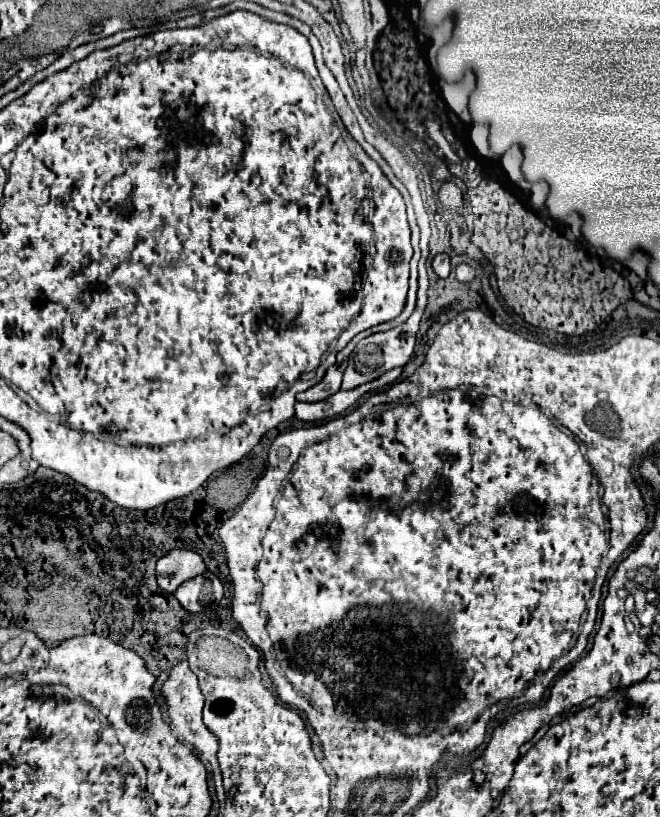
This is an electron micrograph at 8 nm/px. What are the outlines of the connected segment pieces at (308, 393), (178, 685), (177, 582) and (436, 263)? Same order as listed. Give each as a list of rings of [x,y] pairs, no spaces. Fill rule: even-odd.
[[[351,342],[343,352],[339,352],[337,364],[327,370],[325,378],[323,378],[319,384],[315,384],[313,388],[297,394],[297,400],[299,400],[299,402],[319,402],[319,400],[325,400],[325,398],[329,398],[331,394],[335,394],[335,392],[341,388],[343,364],[345,364],[345,360],[347,360],[347,356],[351,354],[353,348],[355,348],[355,342]]]
[[[179,662],[171,672],[167,682],[163,684],[163,696],[167,698],[169,704],[169,716],[171,716],[171,724],[173,730],[177,732],[179,738],[183,738],[185,742],[189,742],[199,758],[203,760],[203,764],[207,766],[207,770],[211,772],[213,784],[215,784],[215,792],[217,798],[225,798],[225,790],[223,790],[223,780],[221,780],[221,770],[219,770],[219,762],[217,762],[217,750],[219,750],[219,740],[207,730],[207,726],[201,720],[201,710],[203,710],[203,694],[199,690],[197,684],[197,676],[191,672],[191,668],[187,666],[187,662]]]
[[[171,550],[157,562],[157,584],[173,594],[183,582],[205,572],[205,564],[197,552]]]
[[[437,254],[437,256],[433,258],[431,266],[433,266],[433,270],[435,270],[435,274],[437,274],[439,278],[447,278],[449,272],[451,272],[451,266],[449,266],[449,254]]]

